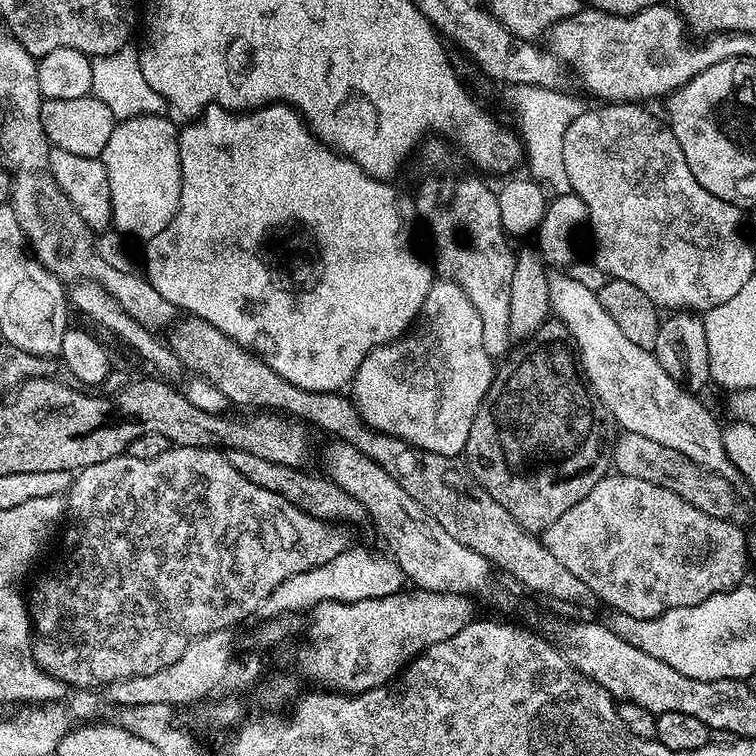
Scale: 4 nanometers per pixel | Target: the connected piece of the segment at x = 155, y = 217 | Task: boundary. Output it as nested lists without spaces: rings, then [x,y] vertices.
[[[135,116],[119,121],[102,155],[106,178],[110,178],[115,231],[128,238],[137,236],[140,242],[166,230],[180,201],[180,134],[166,117]]]

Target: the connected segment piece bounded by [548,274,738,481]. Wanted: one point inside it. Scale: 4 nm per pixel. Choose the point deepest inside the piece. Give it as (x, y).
(629, 383)

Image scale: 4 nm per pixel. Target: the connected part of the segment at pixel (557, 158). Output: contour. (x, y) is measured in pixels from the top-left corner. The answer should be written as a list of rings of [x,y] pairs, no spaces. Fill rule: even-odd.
[[[509,84],[503,89],[503,92],[505,102],[512,107],[513,114],[520,122],[518,135],[526,149],[526,168],[528,164],[529,170],[532,171],[529,172],[531,179],[537,182],[545,182],[544,180],[566,181],[566,166],[562,166],[562,138],[566,138],[566,130],[569,128],[570,122],[574,122],[574,118],[578,118],[578,114],[584,112],[585,105],[579,104],[574,97],[567,93],[568,91],[557,88]]]

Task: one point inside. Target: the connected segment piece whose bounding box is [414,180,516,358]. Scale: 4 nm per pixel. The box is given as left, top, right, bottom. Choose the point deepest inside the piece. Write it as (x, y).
(472, 249)

